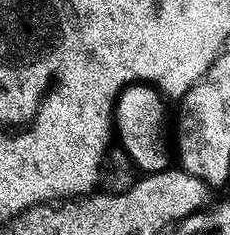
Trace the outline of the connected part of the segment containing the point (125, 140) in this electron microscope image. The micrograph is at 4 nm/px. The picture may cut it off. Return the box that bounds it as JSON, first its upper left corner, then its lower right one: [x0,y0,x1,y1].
[113,83,173,172]

